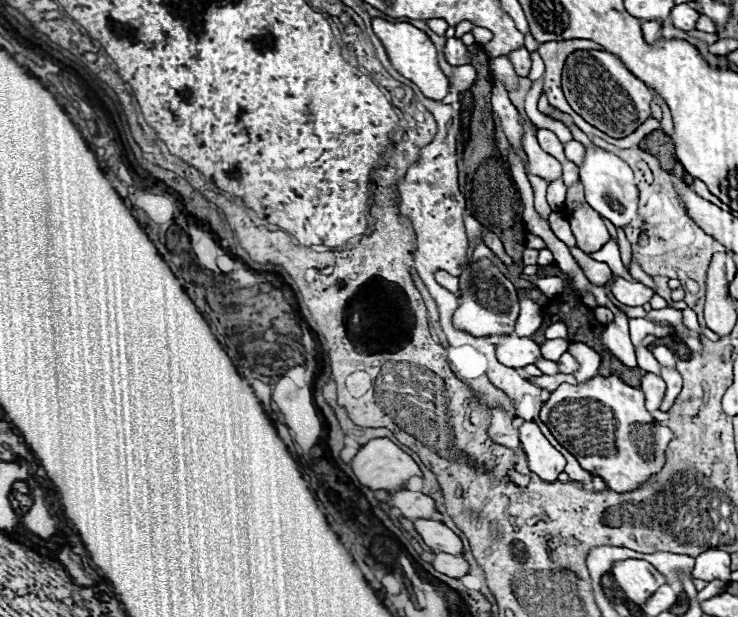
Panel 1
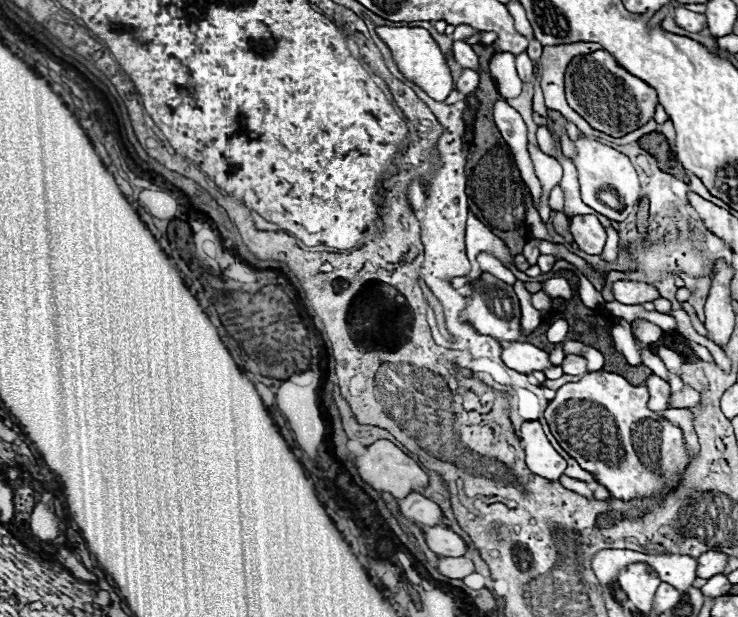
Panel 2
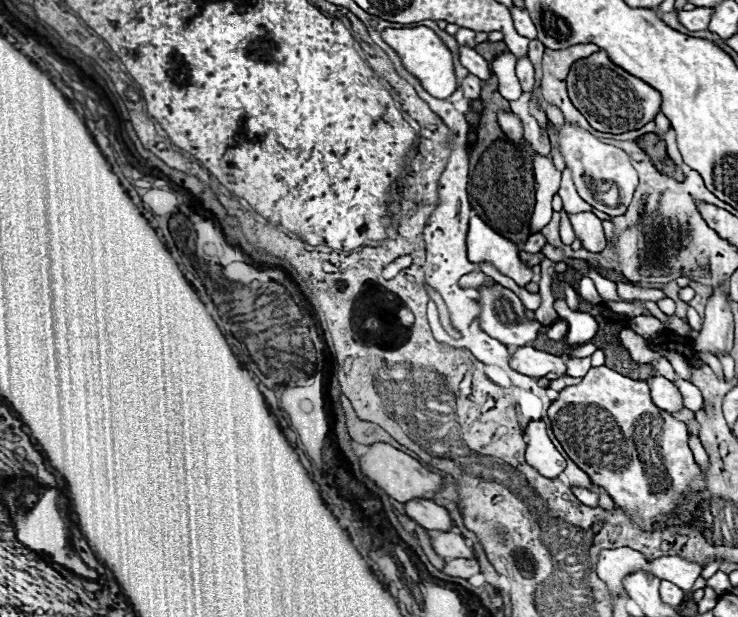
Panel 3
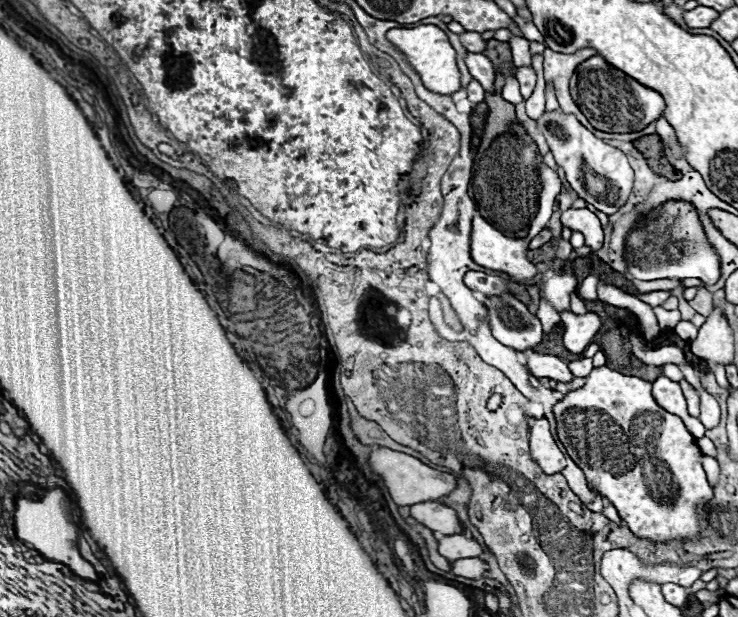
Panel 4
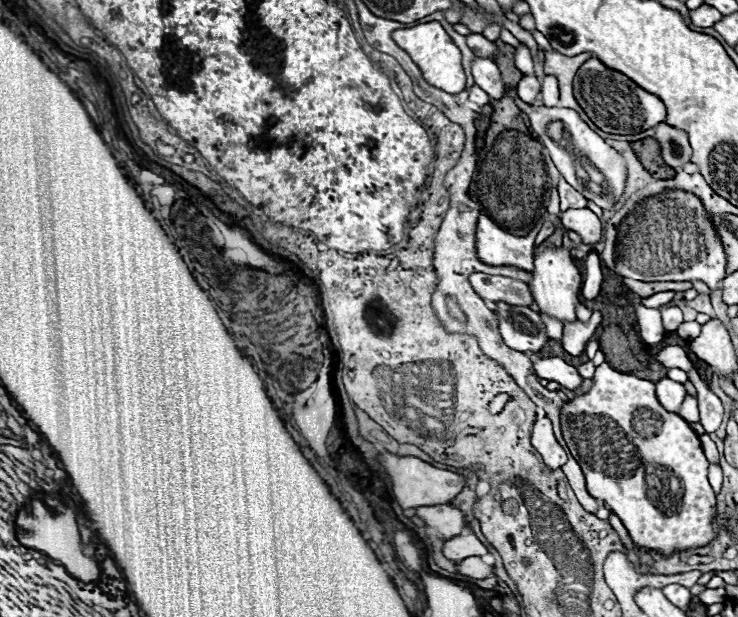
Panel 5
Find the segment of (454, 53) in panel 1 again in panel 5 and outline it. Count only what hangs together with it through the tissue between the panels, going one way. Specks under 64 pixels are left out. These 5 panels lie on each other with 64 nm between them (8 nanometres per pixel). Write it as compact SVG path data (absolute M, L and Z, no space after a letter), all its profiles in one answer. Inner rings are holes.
M476 56L472 62L472 76L474 76L474 82L480 88L484 88L484 92L488 92L490 98L502 98L504 96L506 86L500 82L500 72L490 58Z

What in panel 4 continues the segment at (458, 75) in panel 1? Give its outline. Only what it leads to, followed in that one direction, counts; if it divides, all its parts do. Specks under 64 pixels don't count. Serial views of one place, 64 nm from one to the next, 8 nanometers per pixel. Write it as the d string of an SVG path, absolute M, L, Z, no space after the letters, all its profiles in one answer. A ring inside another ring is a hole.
M472 80L472 82L466 86L466 90L468 90L468 100L470 100L470 102L478 104L478 102L484 100L484 88L480 86L478 80Z

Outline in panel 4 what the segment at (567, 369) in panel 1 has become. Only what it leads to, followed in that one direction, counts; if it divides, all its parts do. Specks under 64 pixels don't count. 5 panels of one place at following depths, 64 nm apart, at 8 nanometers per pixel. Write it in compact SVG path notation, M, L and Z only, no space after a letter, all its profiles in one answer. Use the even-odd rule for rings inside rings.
M582 358L582 360L570 362L568 368L570 368L570 372L572 372L576 378L586 378L594 366L592 366L592 358Z

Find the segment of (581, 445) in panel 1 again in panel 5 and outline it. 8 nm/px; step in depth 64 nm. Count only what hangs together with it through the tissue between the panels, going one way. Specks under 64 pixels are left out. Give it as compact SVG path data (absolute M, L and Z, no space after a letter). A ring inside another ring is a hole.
M606 362L602 366L596 368L594 372L594 378L592 378L592 386L588 392L584 394L578 394L574 396L572 400L568 400L562 408L560 408L560 428L562 428L562 436L570 448L570 454L576 458L576 462L580 464L584 476L586 476L586 486L588 486L588 492L602 500L614 514L618 514L618 518L622 520L622 524L626 526L630 538L634 544L638 546L644 546L644 548L652 548L652 550L660 550L664 554L672 554L676 550L688 550L688 548L700 548L700 546L706 546L708 542L714 540L716 532L714 532L714 520L716 520L716 496L714 496L714 490L712 486L708 484L708 460L702 452L702 446L700 446L700 440L696 436L696 432L688 426L688 422L668 410L662 408L662 404L656 400L656 394L654 394L654 382L650 380L642 380L638 376L632 376L632 374L622 374L622 372L616 372L614 368L610 368Z

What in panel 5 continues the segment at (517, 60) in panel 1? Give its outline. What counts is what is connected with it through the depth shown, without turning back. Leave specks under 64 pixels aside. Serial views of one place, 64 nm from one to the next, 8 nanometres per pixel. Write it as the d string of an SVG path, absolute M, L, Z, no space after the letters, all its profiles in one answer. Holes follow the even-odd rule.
M522 76L522 80L518 82L518 96L524 100L524 102L534 102L536 100L536 94L540 90L540 84L536 80L536 76Z

